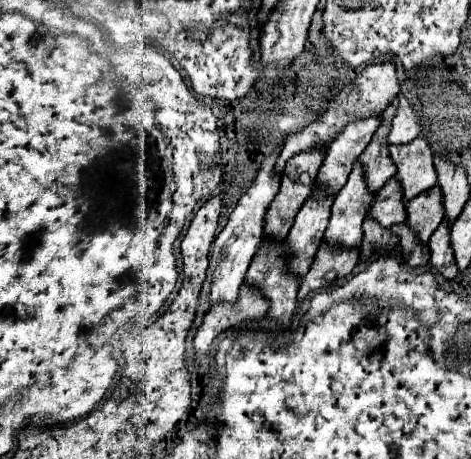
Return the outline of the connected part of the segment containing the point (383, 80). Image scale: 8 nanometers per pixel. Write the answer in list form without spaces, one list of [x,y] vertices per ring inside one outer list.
[[[380,63],[380,65],[370,65],[366,67],[356,79],[352,85],[346,85],[334,99],[334,103],[330,105],[330,109],[314,123],[310,123],[302,133],[296,133],[292,135],[290,139],[286,139],[278,159],[276,159],[276,171],[282,173],[288,159],[302,153],[302,151],[308,151],[308,149],[326,149],[344,129],[344,125],[348,125],[348,121],[354,121],[354,119],[364,119],[364,117],[374,117],[374,115],[382,115],[384,109],[394,101],[394,97],[398,95],[398,77],[396,77],[396,67],[394,63]]]

